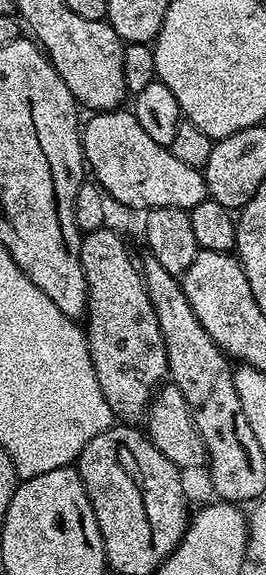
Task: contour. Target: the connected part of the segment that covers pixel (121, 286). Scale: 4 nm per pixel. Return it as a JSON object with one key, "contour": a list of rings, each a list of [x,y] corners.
{"contour":[[[111,227],[83,234],[80,258],[88,288],[88,350],[100,395],[106,399],[109,414],[117,413],[121,422],[143,422],[154,390],[168,377],[168,360],[141,270]]]}

